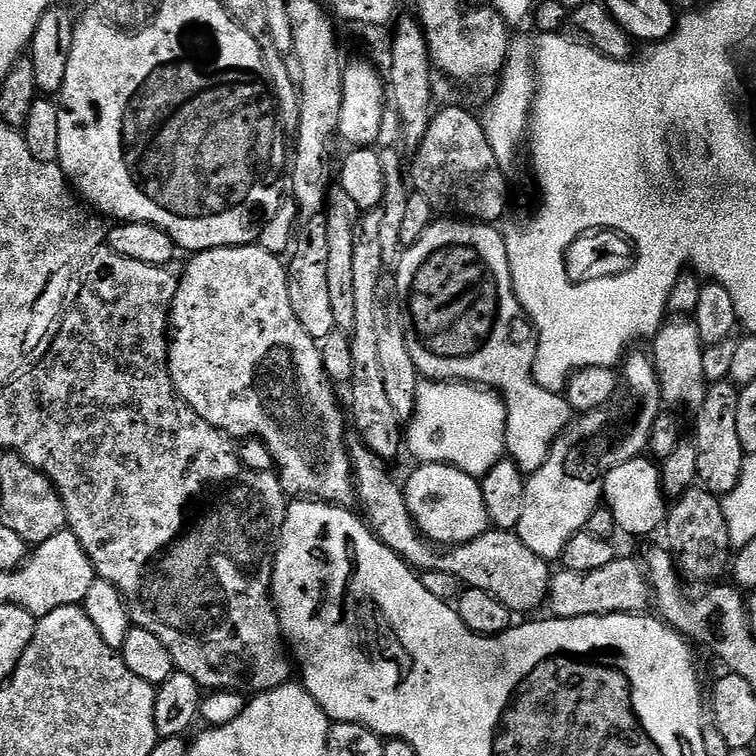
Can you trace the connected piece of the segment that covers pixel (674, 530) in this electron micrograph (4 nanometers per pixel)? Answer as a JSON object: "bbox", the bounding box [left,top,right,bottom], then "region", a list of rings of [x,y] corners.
{"bbox":[662,486,734,586],"region":[[[699,486],[691,487],[667,509],[662,532],[663,535],[668,535],[666,547],[671,552],[681,577],[689,581],[697,580],[700,586],[704,586],[709,582],[719,581],[723,577],[720,575],[729,571],[734,549],[730,542],[730,530],[726,526],[721,497]]]}

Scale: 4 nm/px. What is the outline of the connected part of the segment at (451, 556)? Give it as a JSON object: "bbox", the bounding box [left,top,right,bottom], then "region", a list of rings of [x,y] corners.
{"bbox":[350,446,553,614],"region":[[[363,446],[353,447],[350,455],[354,492],[358,500],[360,496],[368,527],[390,551],[402,557],[409,568],[421,573],[445,572],[446,575],[461,580],[464,586],[488,592],[513,614],[532,612],[539,604],[541,607],[547,601],[553,569],[548,569],[551,568],[549,561],[538,558],[538,554],[528,549],[515,531],[489,530],[468,544],[458,544],[445,551],[416,527],[416,521],[413,520],[404,497],[404,489],[392,481],[391,474],[384,469],[385,461]]]}

